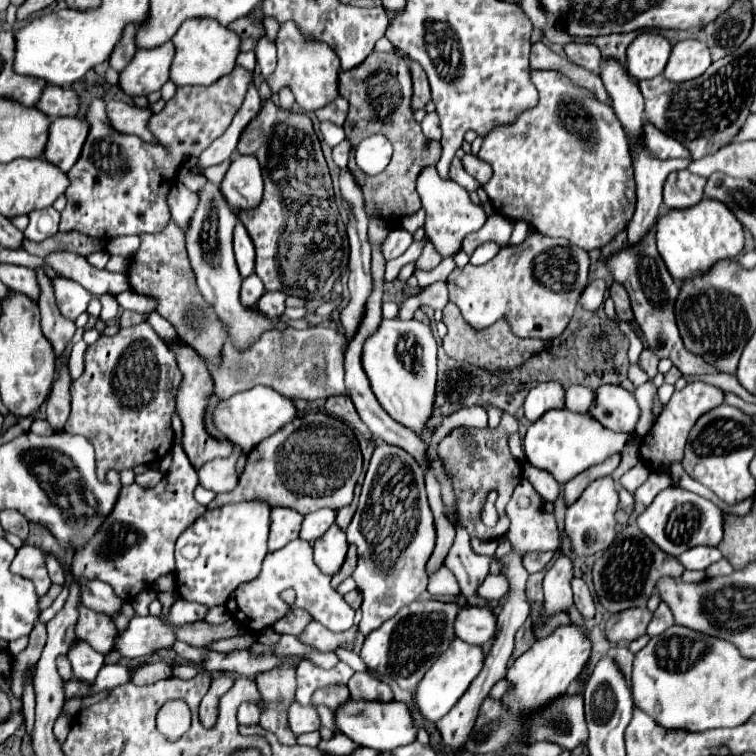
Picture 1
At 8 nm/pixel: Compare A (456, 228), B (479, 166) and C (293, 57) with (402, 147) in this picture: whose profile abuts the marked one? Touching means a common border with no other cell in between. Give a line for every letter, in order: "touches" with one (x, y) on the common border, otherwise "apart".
A: touches (415, 183)
B: apart
C: touches (338, 83)

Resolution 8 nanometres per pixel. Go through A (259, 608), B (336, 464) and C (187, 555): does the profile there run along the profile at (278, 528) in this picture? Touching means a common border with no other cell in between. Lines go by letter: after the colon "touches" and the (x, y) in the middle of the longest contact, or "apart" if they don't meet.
A: touches (283, 546)
B: touches (290, 508)
C: touches (269, 529)

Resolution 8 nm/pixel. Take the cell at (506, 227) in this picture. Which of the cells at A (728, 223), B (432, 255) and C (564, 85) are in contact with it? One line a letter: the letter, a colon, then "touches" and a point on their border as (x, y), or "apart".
A: apart
B: apart
C: touches (505, 216)

